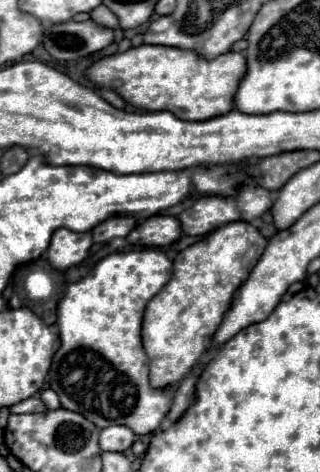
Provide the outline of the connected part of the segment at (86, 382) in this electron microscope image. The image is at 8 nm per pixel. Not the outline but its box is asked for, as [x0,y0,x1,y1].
[49,248,175,435]

